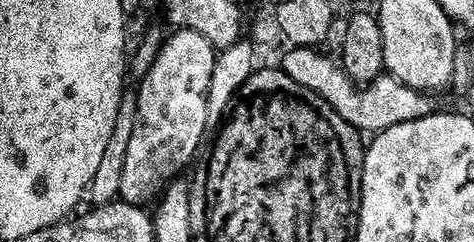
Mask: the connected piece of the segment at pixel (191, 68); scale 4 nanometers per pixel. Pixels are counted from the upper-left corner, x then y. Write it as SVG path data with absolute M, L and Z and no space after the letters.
M177 30L174 35L163 40L158 57L154 61L154 65L148 70L148 76L139 80L138 90L136 91L136 100L138 101L138 117L134 121L134 133L130 133L130 145L126 148L126 163L122 165L122 187L120 189L120 199L125 203L148 205L148 202L159 200L164 192L168 190L170 184L177 182L178 177L188 166L193 166L194 160L197 158L198 152L202 144L205 142L206 136L209 134L208 122L210 116L208 114L208 90L212 84L212 74L214 73L214 65L218 51L212 47L210 41L200 36L196 31Z

